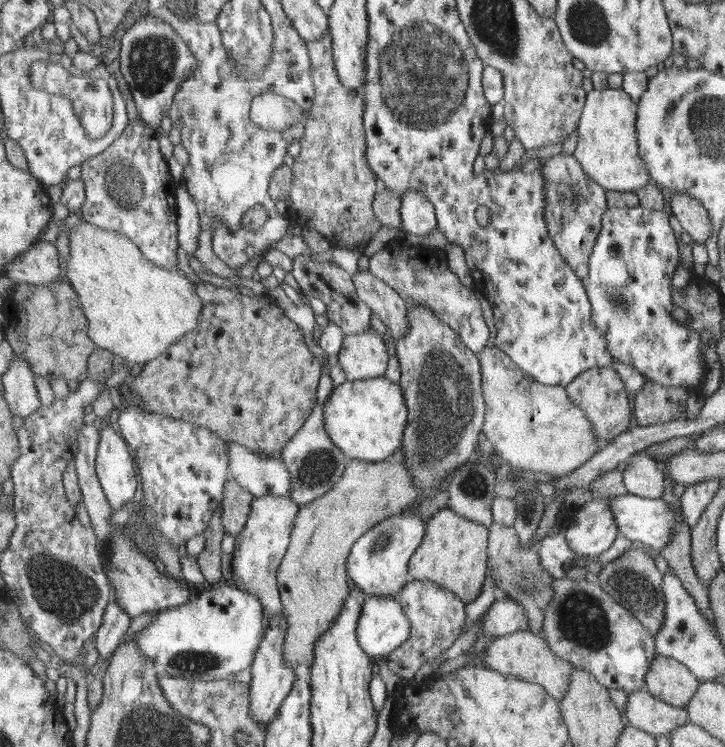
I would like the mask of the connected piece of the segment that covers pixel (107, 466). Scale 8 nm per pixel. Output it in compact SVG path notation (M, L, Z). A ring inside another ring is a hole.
M106 421L101 423L97 472L112 510L123 510L139 490L137 464L126 438Z

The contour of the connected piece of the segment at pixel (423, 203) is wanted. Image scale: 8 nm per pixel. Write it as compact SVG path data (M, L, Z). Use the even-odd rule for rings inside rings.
M409 190L402 195L400 213L404 221L402 230L412 236L425 237L438 229L435 205L419 190Z

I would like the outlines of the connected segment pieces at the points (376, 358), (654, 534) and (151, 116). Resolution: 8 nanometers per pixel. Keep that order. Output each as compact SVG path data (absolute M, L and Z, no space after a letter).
M369 327L344 338L338 364L346 380L374 379L386 374L390 357L383 334Z
M627 493L626 495L612 496L610 500L610 509L613 510L617 524L619 524L620 532L633 542L641 542L644 546L652 551L652 554L658 554L665 547L665 543L669 543L669 539L673 538L673 525L677 521L684 522L684 514L679 512L679 516L675 516L675 512L666 506L660 498L647 499L640 498L637 495Z
M146 14L127 29L121 40L120 70L136 102L138 114L157 131L161 131L163 116L170 116L170 107L181 84L193 78L199 68L201 65L195 53L163 17Z

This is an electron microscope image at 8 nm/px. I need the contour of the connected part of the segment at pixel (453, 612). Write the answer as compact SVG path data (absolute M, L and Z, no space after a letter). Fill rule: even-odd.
M412 580L397 596L411 621L409 640L404 642L395 652L385 659L389 668L408 682L421 670L425 662L440 656L441 652L449 650L453 642L463 632L467 621L467 602L461 600L449 588L431 580Z

